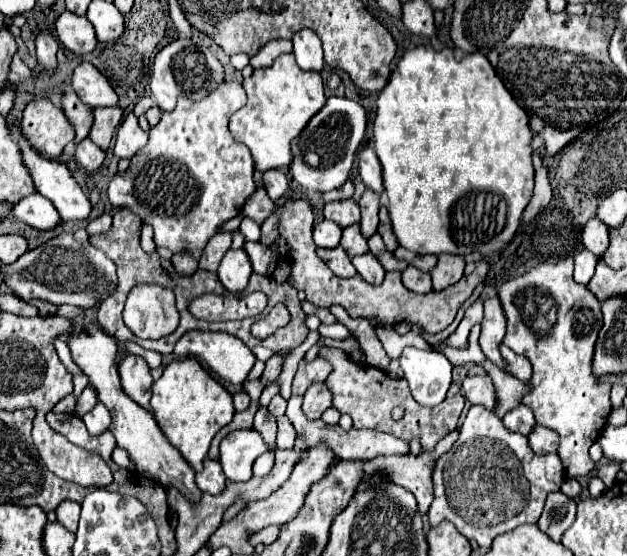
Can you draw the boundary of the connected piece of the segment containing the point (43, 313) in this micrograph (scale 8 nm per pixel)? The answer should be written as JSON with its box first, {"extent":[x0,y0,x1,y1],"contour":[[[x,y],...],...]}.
{"extent":[28,299,57,318],"contour":[[[32,299],[28,301],[28,303],[34,305],[38,309],[40,317],[45,318],[56,314],[57,306],[48,302]]]}

